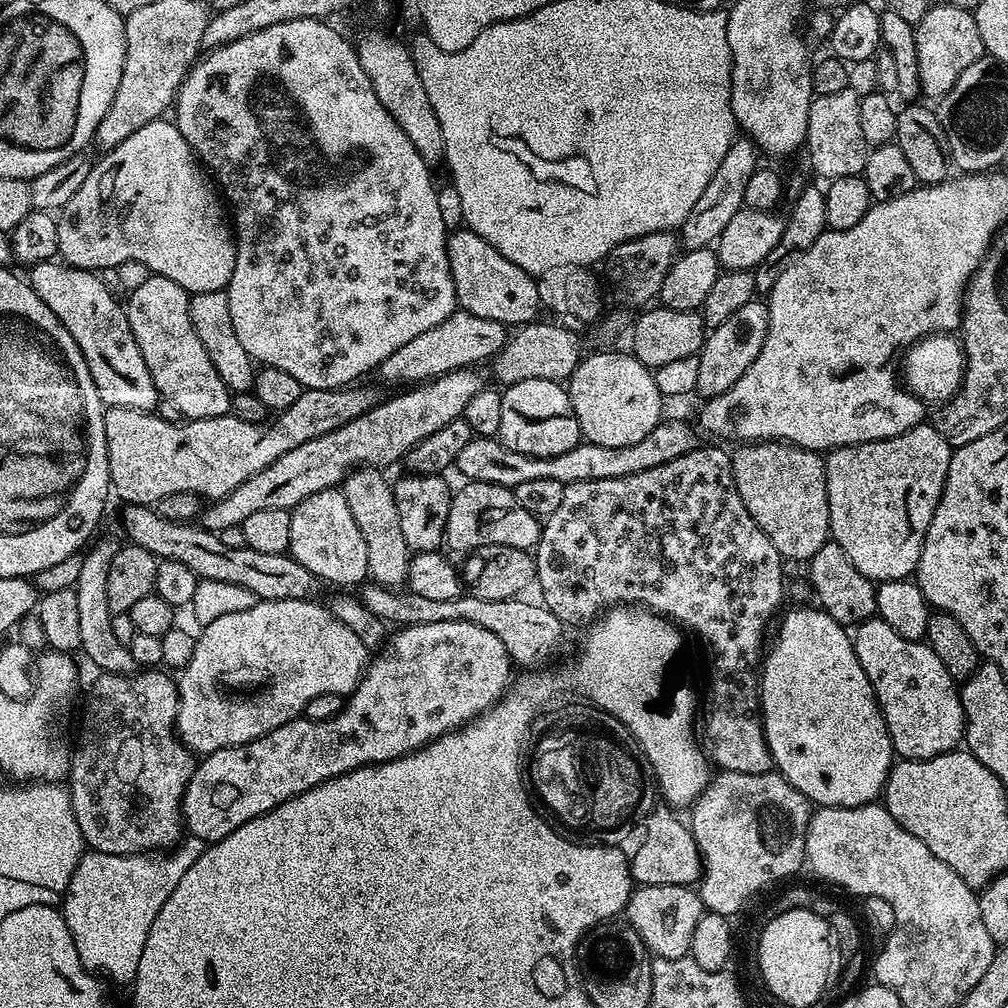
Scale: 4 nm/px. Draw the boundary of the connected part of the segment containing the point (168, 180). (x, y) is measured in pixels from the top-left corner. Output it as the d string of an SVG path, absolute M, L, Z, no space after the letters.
M168 118L150 121L148 125L135 131L120 145L105 151L100 157L102 157L101 160L97 159L93 163L86 182L82 182L82 186L78 186L78 194L74 194L74 198L70 198L70 202L66 202L66 206L61 208L58 213L56 225L58 226L59 259L72 268L86 268L89 270L101 270L100 268L114 270L122 262L142 262L142 266L146 266L149 273L165 276L174 282L178 282L178 286L182 286L185 292L189 294L209 292L210 290L225 291L230 278L234 274L234 266L236 265L234 228L230 223L225 201L222 199L213 177L209 175L204 165L197 160L196 153L186 142L186 138L182 138L182 134L176 129L175 123Z

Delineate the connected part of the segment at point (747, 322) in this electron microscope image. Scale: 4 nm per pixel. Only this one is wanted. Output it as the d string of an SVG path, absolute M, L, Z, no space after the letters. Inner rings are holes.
M757 298L746 302L735 314L730 314L722 326L711 329L707 333L704 347L698 355L700 365L698 366L698 382L696 392L701 397L717 396L726 394L746 374L750 362L758 358L758 350L762 350L762 342L766 342L766 330L768 329L768 305L763 299Z

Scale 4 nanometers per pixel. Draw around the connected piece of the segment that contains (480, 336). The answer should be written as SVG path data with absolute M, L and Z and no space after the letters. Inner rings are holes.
M457 310L446 318L434 330L426 330L418 334L406 346L394 350L390 358L380 364L378 375L388 384L402 384L398 386L417 386L425 380L432 380L435 376L444 376L447 372L456 372L460 368L480 366L480 363L491 361L504 349L510 335L505 325L494 322L490 318L478 318L478 314L470 314Z

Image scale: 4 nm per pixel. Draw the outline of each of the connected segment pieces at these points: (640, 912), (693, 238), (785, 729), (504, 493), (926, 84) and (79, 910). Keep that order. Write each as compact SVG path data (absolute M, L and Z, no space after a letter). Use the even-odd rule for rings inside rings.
M646 884L637 887L628 897L626 924L635 930L653 957L682 958L691 953L694 929L698 927L705 911L702 898L695 887Z
M733 140L726 150L726 158L722 158L718 170L714 170L714 178L710 178L706 190L702 190L702 198L694 202L694 210L678 229L678 239L685 249L712 248L719 240L722 230L726 230L726 225L730 223L730 218L734 218L734 214L738 214L738 210L744 207L744 195L750 182L750 174L754 174L758 167L756 156L758 157L758 149L751 140Z
M811 607L792 608L788 613L785 611L779 617L774 639L762 661L760 669L760 715L764 718L764 737L768 743L768 752L772 755L775 771L784 776L786 782L790 782L790 786L794 786L794 790L801 792L813 805L822 808L857 808L863 804L873 803L883 793L884 784L888 780L888 771L892 769L894 763L892 739L888 733L884 715L880 713L880 708L876 705L876 695L870 686L870 678L866 678L866 670L862 670L862 662L858 662L858 654L852 645L849 629L843 624L834 622L834 618L830 618L830 614L826 614L823 608Z
M473 480L461 485L455 489L450 514L446 518L444 538L447 547L452 547L459 554L467 554L478 546L535 549L540 540L541 517L530 514L530 510L521 506L513 489Z
M946 2L933 3L928 12L915 25L918 50L918 78L920 91L926 97L945 96L958 82L966 66L974 66L985 55L982 34L978 34L978 22L967 8L950 6Z
M190 834L165 852L134 855L84 852L64 891L60 909L85 969L106 972L125 984L135 979L154 918L207 845L207 841Z

